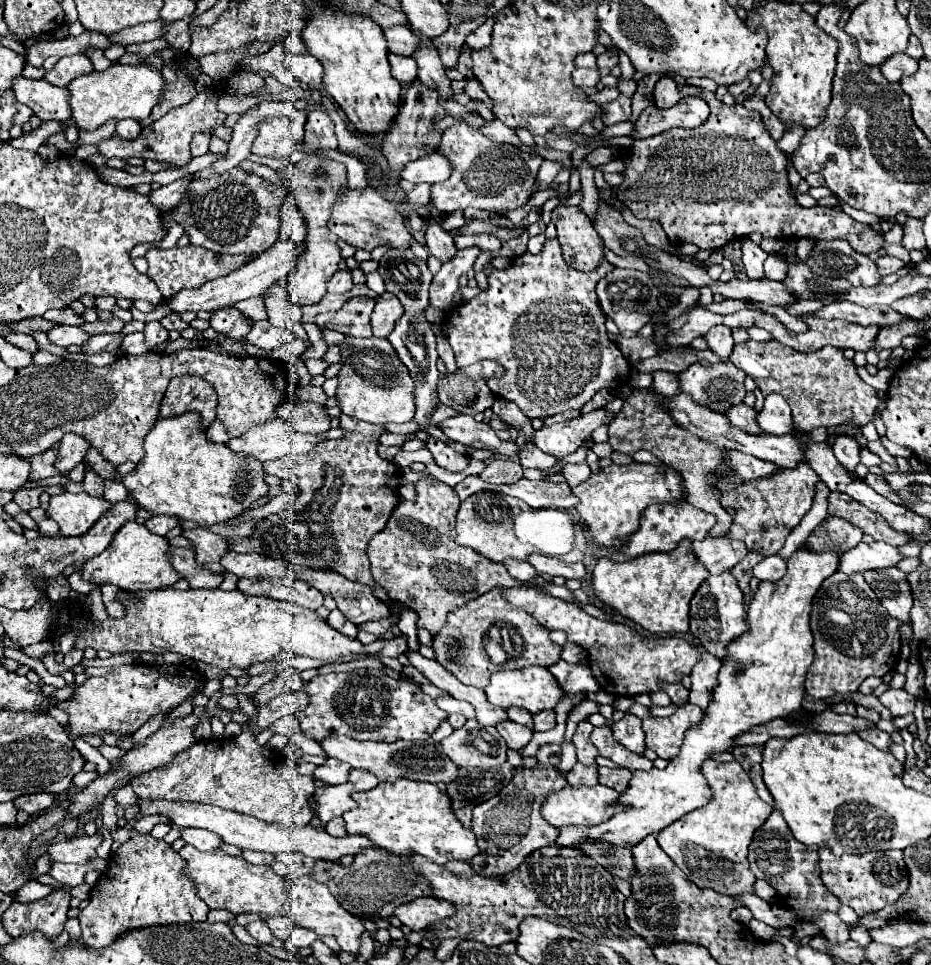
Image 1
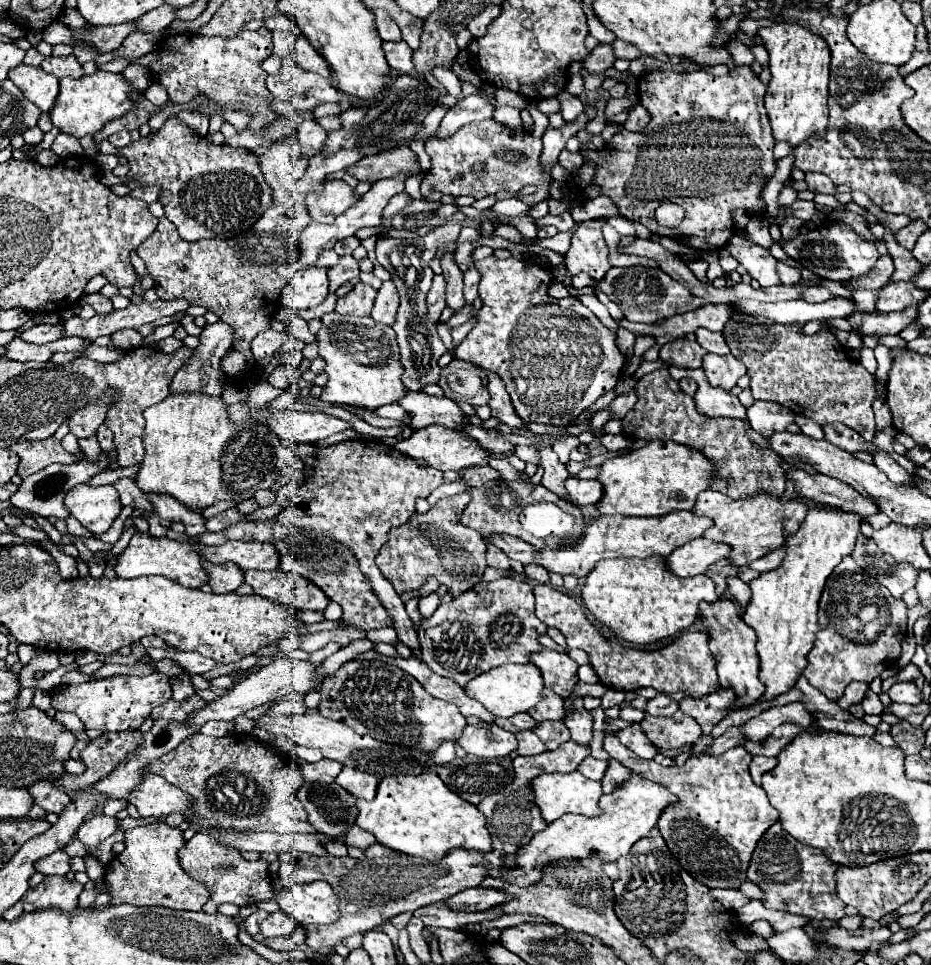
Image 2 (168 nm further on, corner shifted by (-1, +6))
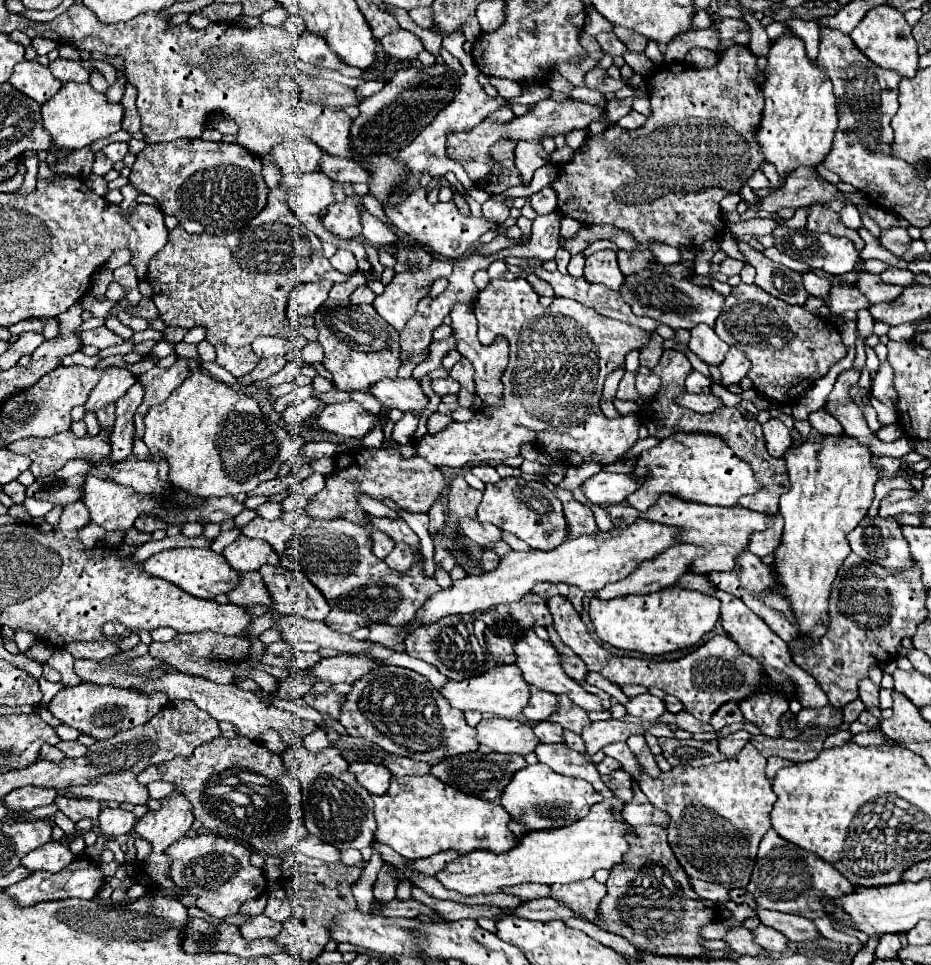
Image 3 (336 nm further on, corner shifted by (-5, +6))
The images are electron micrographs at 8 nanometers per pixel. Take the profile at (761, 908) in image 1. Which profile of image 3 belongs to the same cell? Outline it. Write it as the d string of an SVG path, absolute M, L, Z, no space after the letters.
M691 879L691 885L695 889L695 893L701 899L709 899L715 905L725 905L729 899L729 891L717 883L707 883L707 881L699 881L699 879Z

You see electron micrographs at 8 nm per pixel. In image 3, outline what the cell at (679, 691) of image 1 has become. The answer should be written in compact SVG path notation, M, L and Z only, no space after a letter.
M645 693L645 695L629 699L625 709L633 717L641 717L645 721L655 721L665 711L665 703L659 697L653 697L651 693Z

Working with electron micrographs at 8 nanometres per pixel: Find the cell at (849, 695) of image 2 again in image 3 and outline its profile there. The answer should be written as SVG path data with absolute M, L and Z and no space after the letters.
M855 699L855 701L851 701L847 707L843 707L843 721L849 725L849 723L853 723L853 721L857 721L857 717L859 717L859 713L865 709L865 705L863 705L863 701L861 699Z

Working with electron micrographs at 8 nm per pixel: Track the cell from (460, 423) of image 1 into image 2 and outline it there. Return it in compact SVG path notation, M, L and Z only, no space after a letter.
M405 391L405 397L397 401L411 417L413 429L423 429L429 425L445 425L449 429L459 429L467 423L455 401L447 397L431 397L423 391Z

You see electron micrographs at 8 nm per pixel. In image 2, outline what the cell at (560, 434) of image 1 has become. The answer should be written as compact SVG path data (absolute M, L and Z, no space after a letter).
M631 389L629 393L623 393L619 395L613 403L611 403L611 413L613 413L613 419L623 419L625 413L629 409L633 409L633 405L637 403L637 393Z

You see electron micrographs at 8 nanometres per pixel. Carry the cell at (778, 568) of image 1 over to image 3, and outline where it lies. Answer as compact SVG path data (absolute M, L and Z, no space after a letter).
M775 517L765 531L757 531L751 537L749 551L753 551L757 557L765 557L775 553L775 549L781 545L781 535L783 535L783 517Z

